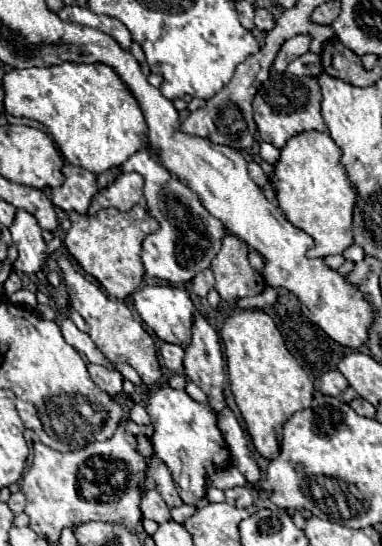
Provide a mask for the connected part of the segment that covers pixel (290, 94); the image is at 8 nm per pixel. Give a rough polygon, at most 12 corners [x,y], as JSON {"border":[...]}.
{"border":[[272,73],[252,101],[262,141],[282,149],[328,131],[316,77]]}

